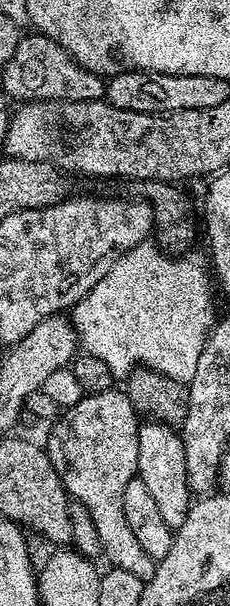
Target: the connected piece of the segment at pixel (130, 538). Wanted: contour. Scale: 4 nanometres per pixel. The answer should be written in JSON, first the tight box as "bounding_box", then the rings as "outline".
{"bounding_box":[45,387,157,583],"outline":[[[112,387],[104,393],[89,393],[50,426],[45,452],[67,488],[68,498],[80,501],[89,510],[100,536],[102,556],[108,557],[114,568],[129,571],[146,583],[155,573],[157,562],[145,553],[141,543],[137,543],[123,510],[125,487],[136,480],[139,472],[137,439],[140,424],[141,418],[126,392],[119,390],[118,393],[118,388]]]}

